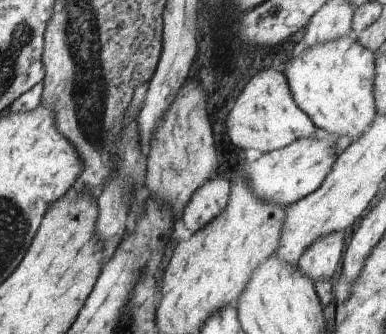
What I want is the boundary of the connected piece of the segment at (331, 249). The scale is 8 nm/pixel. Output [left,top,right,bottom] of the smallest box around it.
[298,231,344,282]

